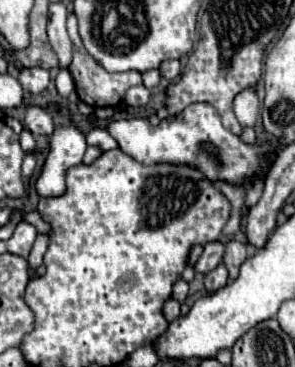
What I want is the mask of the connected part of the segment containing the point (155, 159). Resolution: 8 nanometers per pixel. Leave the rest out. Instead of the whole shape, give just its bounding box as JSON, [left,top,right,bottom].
[109,103,273,185]

